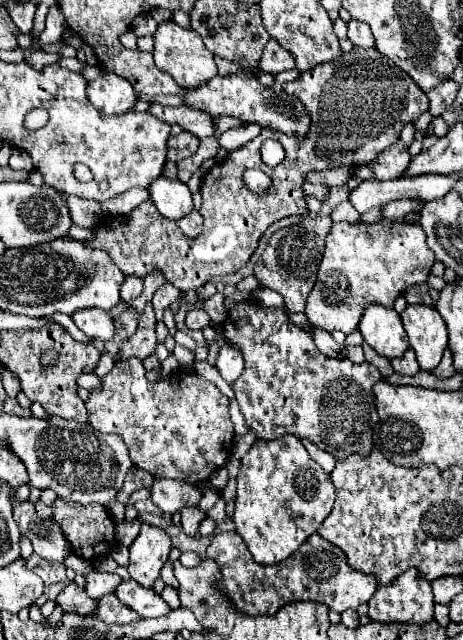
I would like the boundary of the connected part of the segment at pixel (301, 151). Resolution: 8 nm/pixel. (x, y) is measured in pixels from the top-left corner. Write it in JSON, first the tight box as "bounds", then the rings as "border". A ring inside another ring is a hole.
{"bounds":[85,48,429,290],"border":[[[355,48],[349,54],[343,54],[331,62],[319,64],[319,66],[299,74],[293,82],[283,84],[283,90],[287,94],[299,98],[303,102],[303,106],[307,108],[307,114],[311,118],[311,128],[307,132],[307,138],[297,138],[299,142],[293,142],[293,136],[263,128],[263,132],[257,138],[253,138],[245,146],[229,152],[225,160],[217,162],[203,176],[203,184],[201,184],[203,203],[199,212],[205,218],[205,226],[197,238],[183,236],[179,232],[177,222],[161,216],[153,202],[143,202],[127,216],[111,216],[109,218],[105,214],[99,222],[97,232],[95,232],[95,240],[85,242],[85,244],[91,248],[105,250],[125,276],[141,276],[143,278],[151,272],[157,272],[157,268],[159,268],[161,274],[165,276],[165,280],[171,282],[175,288],[197,290],[213,276],[225,276],[225,274],[241,270],[249,262],[251,254],[255,252],[259,238],[273,222],[287,218],[287,216],[303,216],[309,212],[307,194],[303,192],[305,174],[323,172],[323,170],[339,168],[339,166],[371,164],[385,148],[389,148],[391,144],[395,144],[399,140],[399,132],[403,130],[403,126],[407,122],[417,120],[423,112],[429,110],[429,100],[427,100],[425,92],[401,68],[397,68],[389,58],[383,58],[383,54],[379,54],[375,48]],[[267,138],[279,140],[285,150],[283,162],[277,164],[275,168],[265,166],[265,162],[261,160],[259,148]],[[245,170],[263,170],[271,178],[269,188],[263,194],[255,194],[253,190],[249,190],[243,180]]]}

